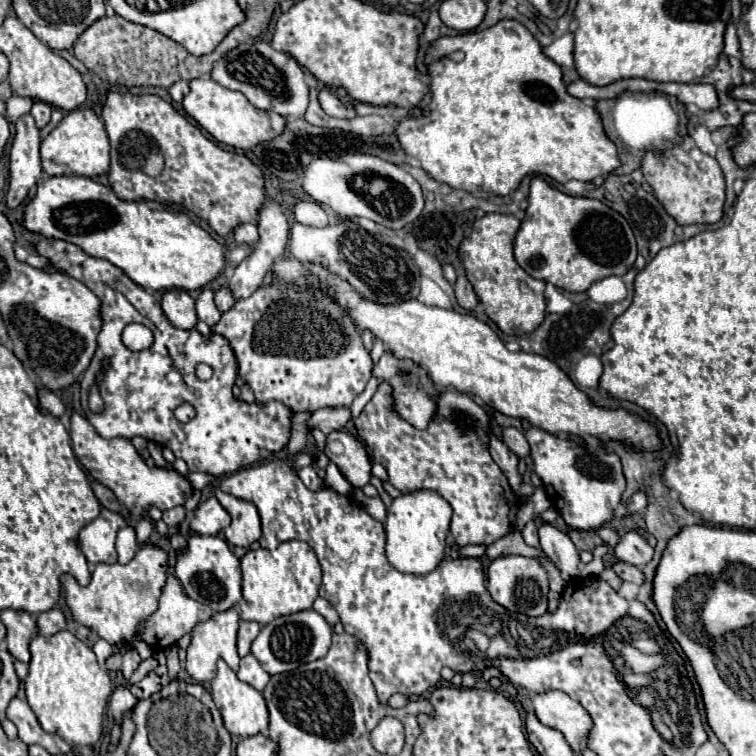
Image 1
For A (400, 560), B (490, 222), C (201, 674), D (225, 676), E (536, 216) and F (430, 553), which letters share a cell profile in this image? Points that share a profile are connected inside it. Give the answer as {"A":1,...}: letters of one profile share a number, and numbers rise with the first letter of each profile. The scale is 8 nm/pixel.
{"A":1,"B":2,"C":3,"D":4,"E":5,"F":1}

